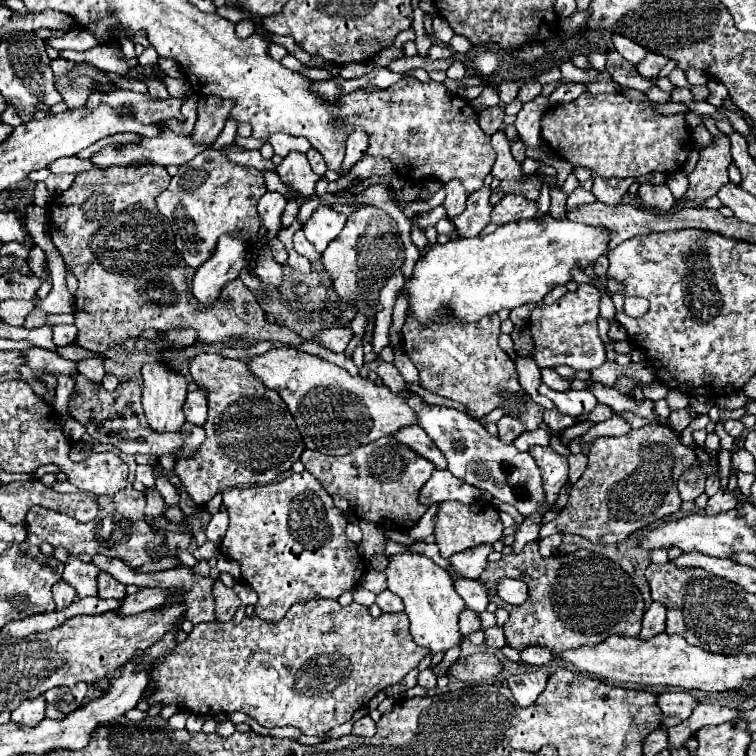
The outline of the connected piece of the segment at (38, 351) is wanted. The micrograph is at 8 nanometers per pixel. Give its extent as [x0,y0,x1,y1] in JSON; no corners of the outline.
[22,348,78,378]

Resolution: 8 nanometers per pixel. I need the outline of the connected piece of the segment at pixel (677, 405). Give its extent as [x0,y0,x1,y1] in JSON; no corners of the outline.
[666,390,688,410]

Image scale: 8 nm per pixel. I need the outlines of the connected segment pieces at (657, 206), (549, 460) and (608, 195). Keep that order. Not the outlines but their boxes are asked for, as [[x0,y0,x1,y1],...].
[[638,184,676,212],[530,446,568,504],[594,178,634,204]]

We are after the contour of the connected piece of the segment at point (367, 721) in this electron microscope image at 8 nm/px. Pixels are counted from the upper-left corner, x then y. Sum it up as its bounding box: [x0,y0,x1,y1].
[352,714,376,736]

